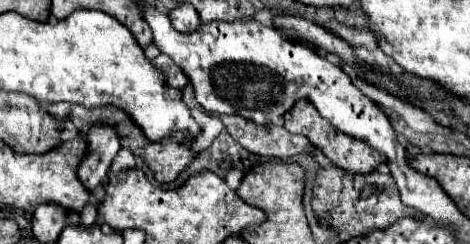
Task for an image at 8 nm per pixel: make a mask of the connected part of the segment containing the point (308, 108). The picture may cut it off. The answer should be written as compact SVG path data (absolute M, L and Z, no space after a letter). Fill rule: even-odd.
M307 100L295 102L295 106L283 116L283 120L285 120L283 126L285 126L289 132L307 136L309 142L311 142L315 148L319 148L333 164L337 164L339 168L343 168L343 170L347 170L347 172L351 172L351 174L369 174L369 172L375 170L377 164L385 162L383 158L377 158L377 156L375 156L375 152L371 150L371 146L367 146L367 142L359 142L359 140L355 140L355 138L351 138L351 136L347 136L347 134L335 130L335 128L331 126L331 122L327 122L325 118L321 118L321 116L317 114L315 106L311 106L311 102L307 102Z

